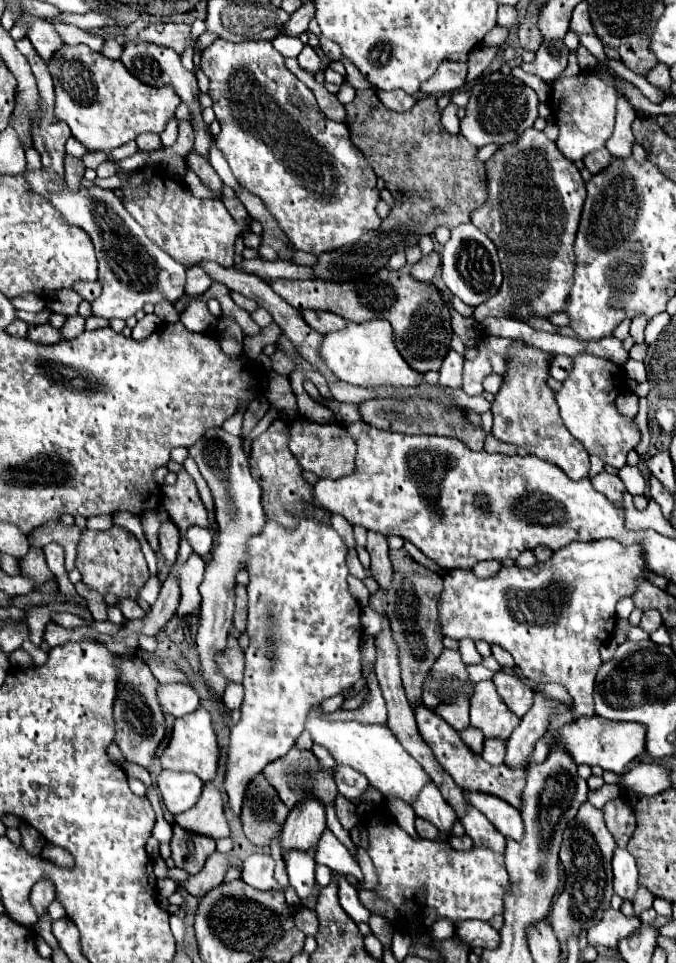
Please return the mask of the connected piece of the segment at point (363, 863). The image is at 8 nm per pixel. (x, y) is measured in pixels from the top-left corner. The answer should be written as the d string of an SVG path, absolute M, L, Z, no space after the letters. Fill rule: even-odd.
M361 847L357 849L357 862L364 876L364 881L360 885L360 888L374 890L378 882L375 868L367 851Z

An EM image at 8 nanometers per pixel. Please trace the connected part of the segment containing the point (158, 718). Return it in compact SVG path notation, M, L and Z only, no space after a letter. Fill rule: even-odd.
M119 656L119 670L121 670L119 676L121 688L115 700L115 722L117 722L115 742L121 748L125 760L149 768L155 758L155 750L159 748L165 736L165 714L161 710L157 696L159 682L149 670L149 666L135 656Z

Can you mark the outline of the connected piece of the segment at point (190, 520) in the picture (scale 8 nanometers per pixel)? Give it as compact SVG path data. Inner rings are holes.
M183 468L177 472L177 482L173 486L163 486L161 506L167 510L171 522L181 532L181 546L175 562L175 566L181 566L193 552L189 542L185 540L185 532L191 526L209 526L207 510L199 498L195 480Z

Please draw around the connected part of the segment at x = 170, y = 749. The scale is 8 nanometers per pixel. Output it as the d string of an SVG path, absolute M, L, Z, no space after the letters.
M199 708L191 714L175 720L173 736L171 736L171 742L161 756L161 764L167 770L193 772L203 782L215 778L217 764L219 764L219 742L217 742L217 734L215 734L215 728L213 728L213 720L211 720L211 716L205 708Z

